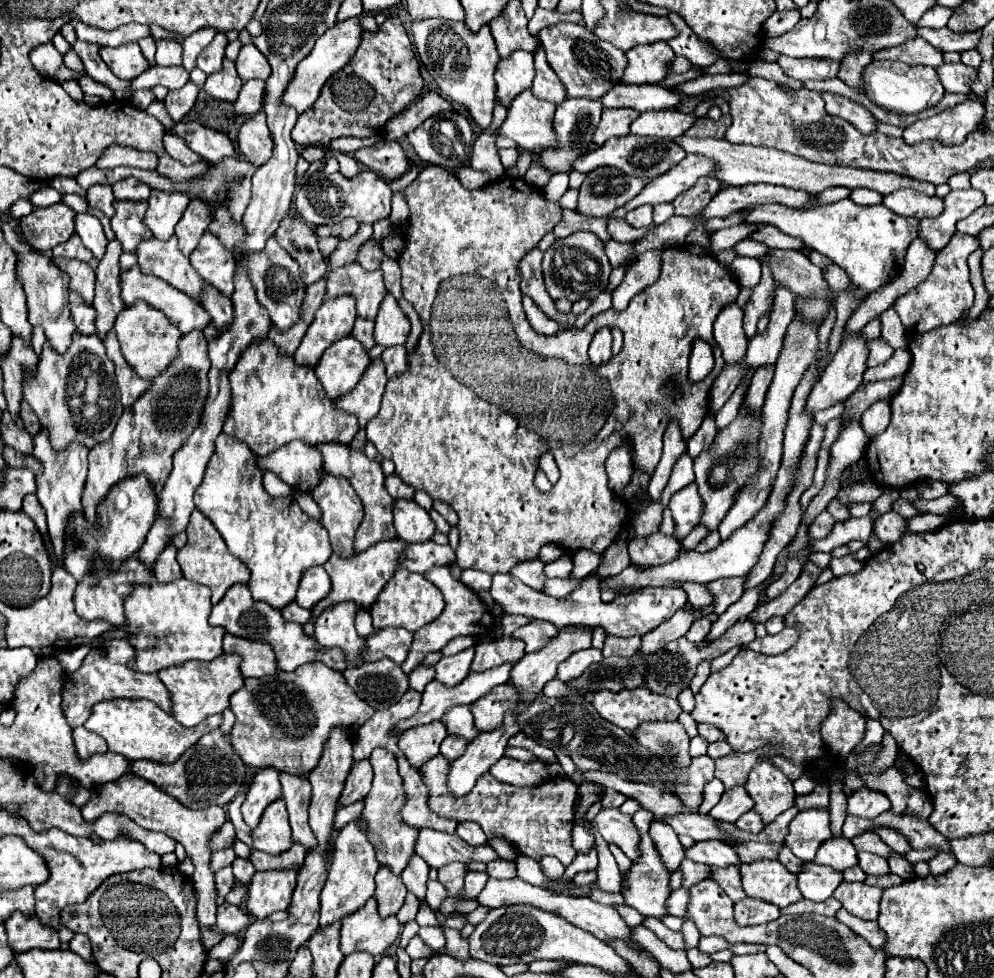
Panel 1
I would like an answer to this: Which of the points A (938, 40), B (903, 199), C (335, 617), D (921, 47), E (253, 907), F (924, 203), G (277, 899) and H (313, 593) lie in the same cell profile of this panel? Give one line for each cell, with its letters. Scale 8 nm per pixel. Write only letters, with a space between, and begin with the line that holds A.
A
B F
C
D
E G
H

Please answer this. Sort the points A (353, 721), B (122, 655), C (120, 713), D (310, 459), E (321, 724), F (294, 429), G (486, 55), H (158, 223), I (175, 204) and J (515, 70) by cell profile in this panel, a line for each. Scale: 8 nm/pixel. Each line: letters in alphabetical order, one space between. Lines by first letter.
A E
B
C
D
F
G
H I
J

